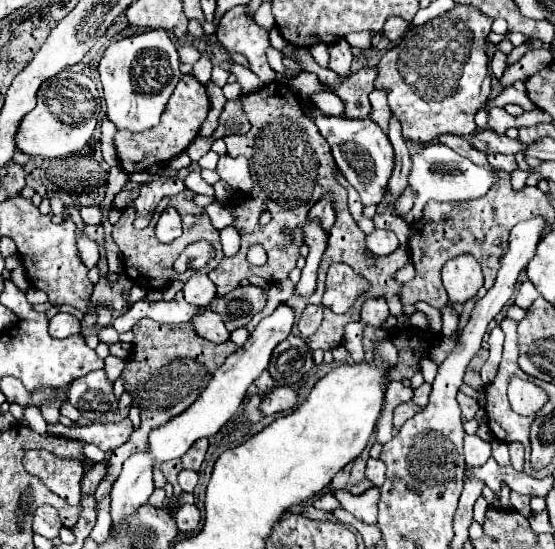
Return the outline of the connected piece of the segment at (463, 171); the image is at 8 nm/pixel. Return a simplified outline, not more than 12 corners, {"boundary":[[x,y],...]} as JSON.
{"boundary":[[445,144],[411,154],[407,186],[421,218],[429,200],[473,200],[497,176]]}

